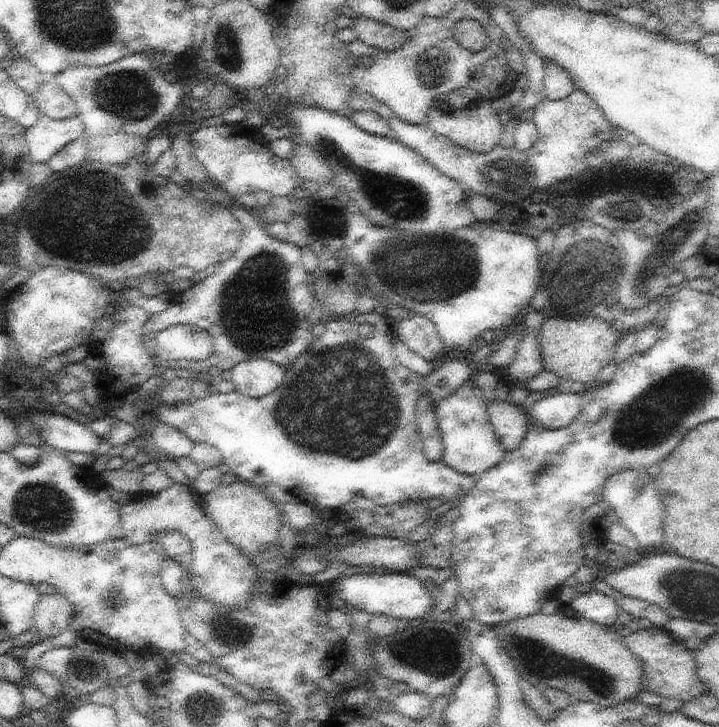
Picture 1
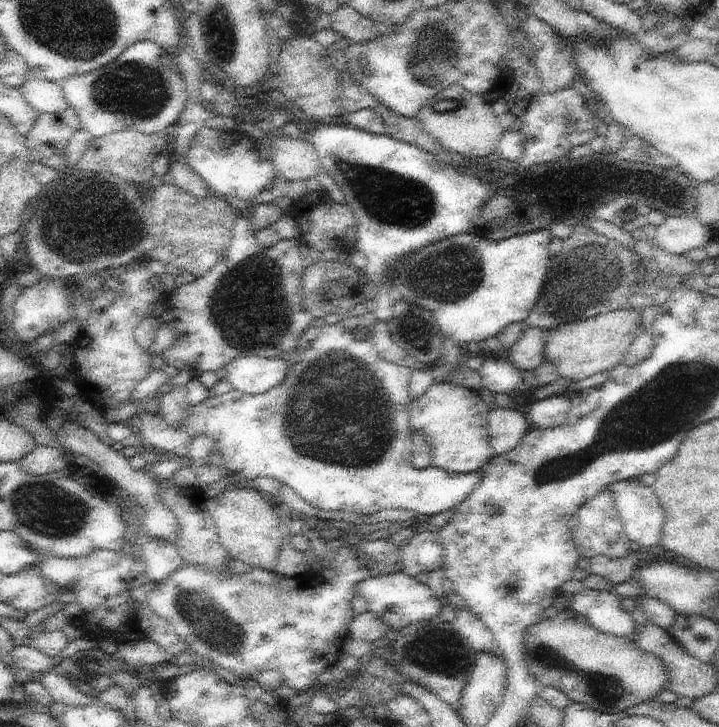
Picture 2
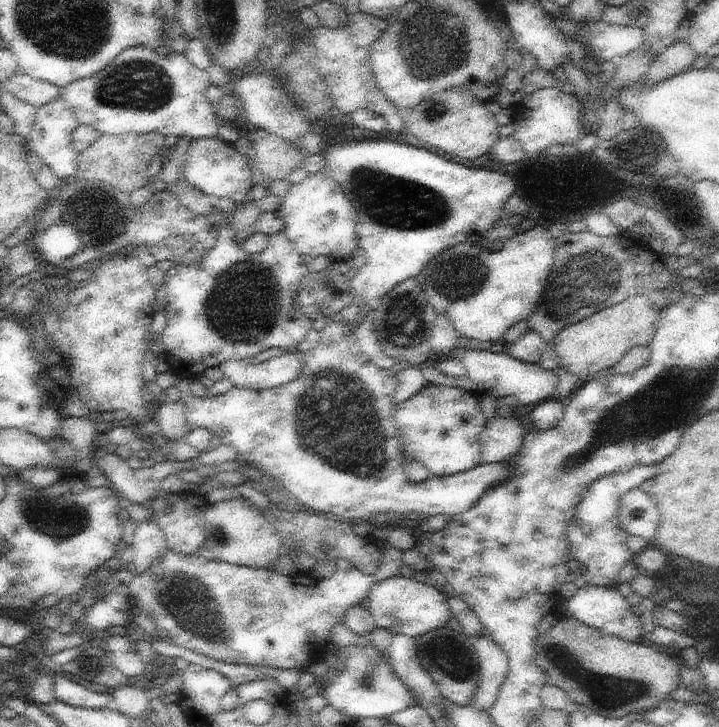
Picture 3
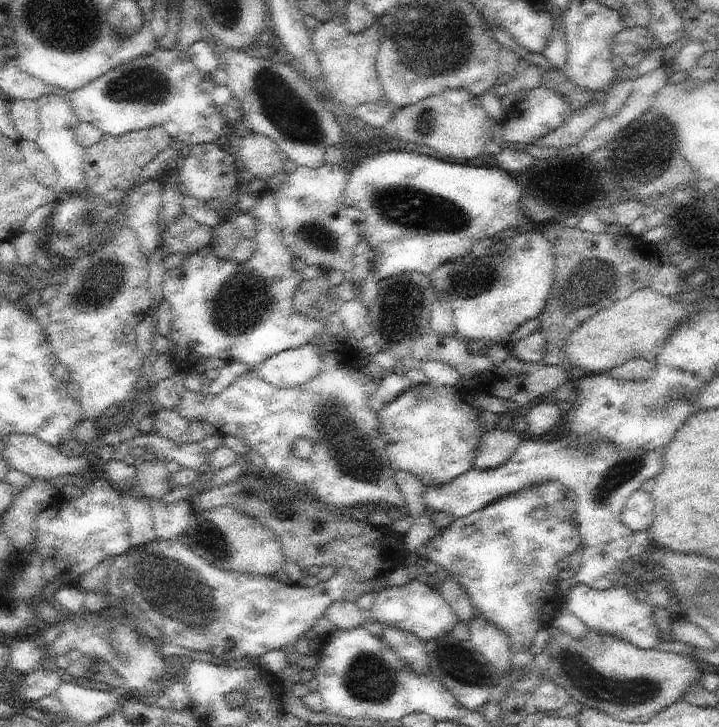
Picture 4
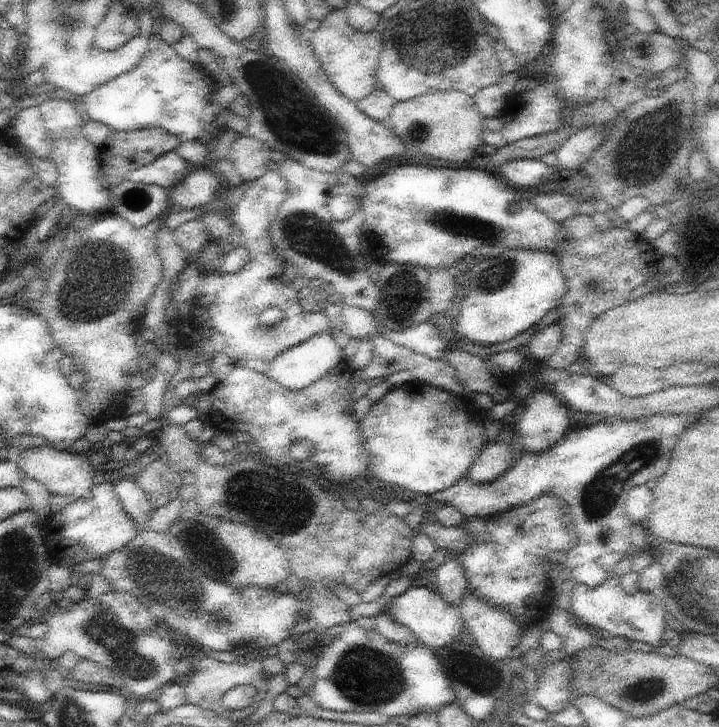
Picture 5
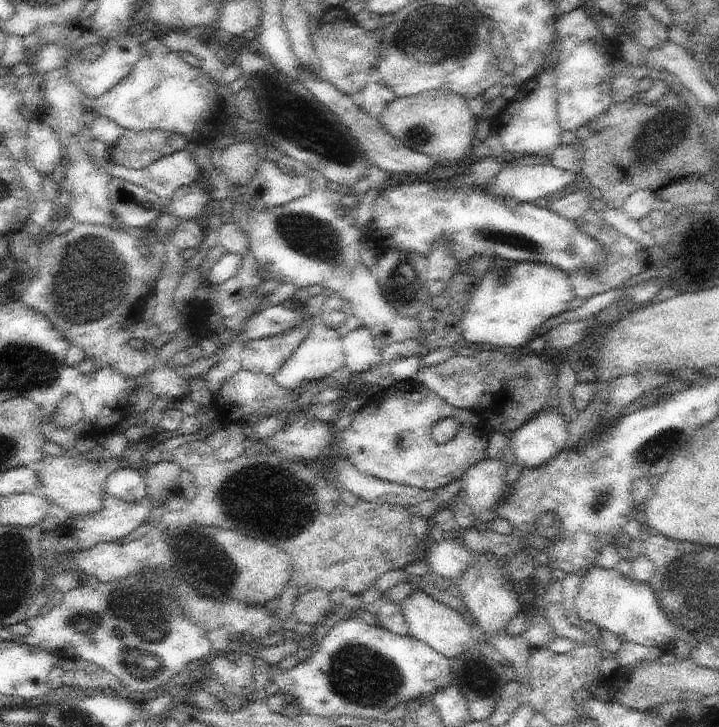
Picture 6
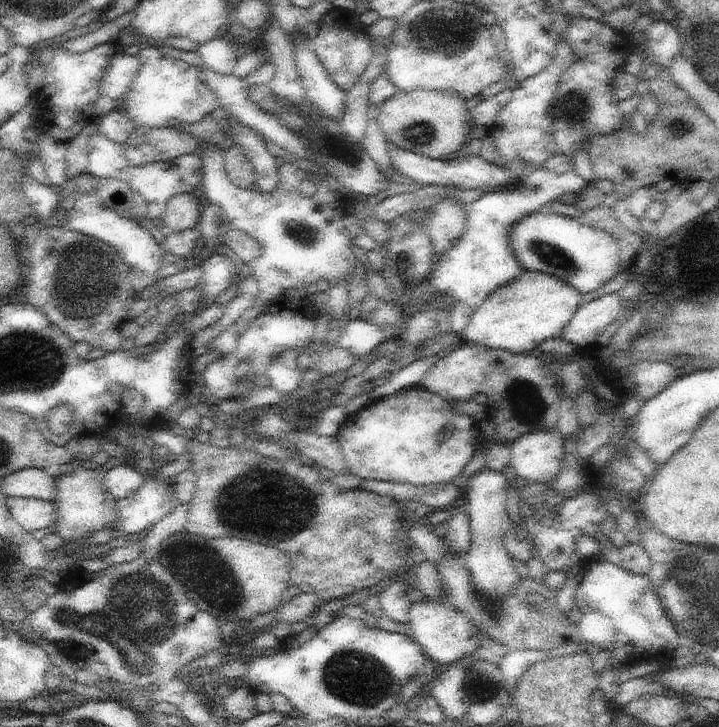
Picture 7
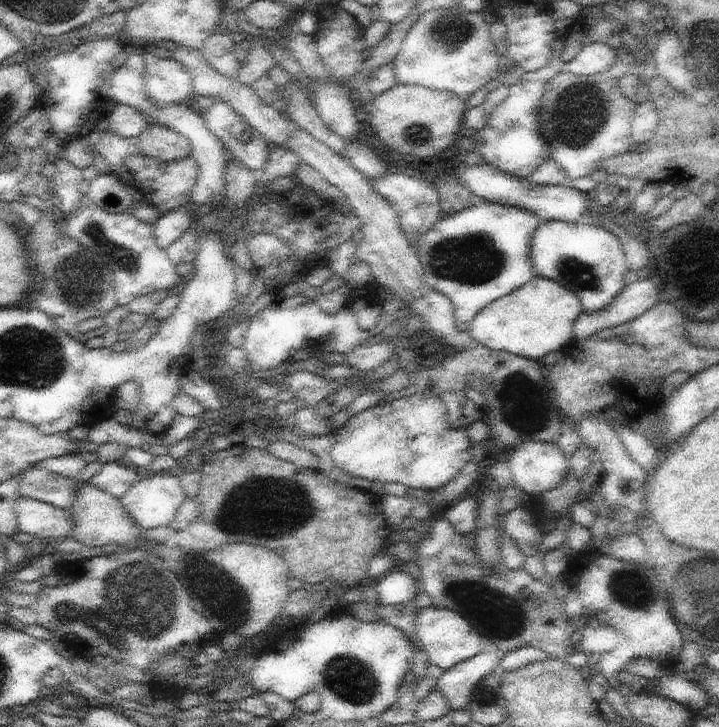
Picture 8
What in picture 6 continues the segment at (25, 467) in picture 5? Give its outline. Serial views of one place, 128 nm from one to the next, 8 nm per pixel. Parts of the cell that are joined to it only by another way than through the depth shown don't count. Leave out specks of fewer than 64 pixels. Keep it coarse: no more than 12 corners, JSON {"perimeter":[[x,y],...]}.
{"perimeter":[[72,449],[35,464],[40,493],[69,517],[103,507],[120,457]]}

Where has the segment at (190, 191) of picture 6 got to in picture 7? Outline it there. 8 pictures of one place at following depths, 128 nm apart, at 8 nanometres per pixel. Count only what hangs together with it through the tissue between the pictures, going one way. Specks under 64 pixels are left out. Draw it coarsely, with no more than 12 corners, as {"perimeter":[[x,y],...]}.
{"perimeter":[[194,193],[171,198],[166,235],[198,227],[205,204]]}

